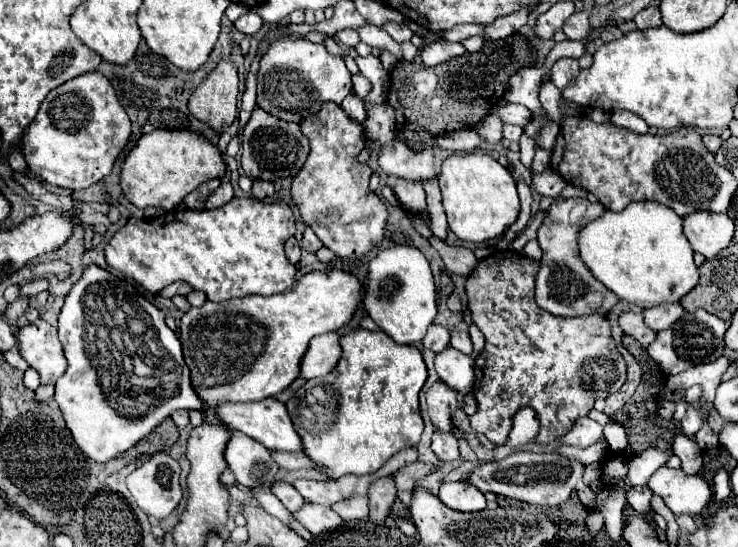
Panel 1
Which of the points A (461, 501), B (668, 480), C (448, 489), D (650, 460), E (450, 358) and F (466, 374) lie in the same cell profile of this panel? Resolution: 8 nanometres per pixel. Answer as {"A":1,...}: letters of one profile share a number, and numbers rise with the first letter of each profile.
{"A":1,"B":2,"C":1,"D":3,"E":4,"F":4}

